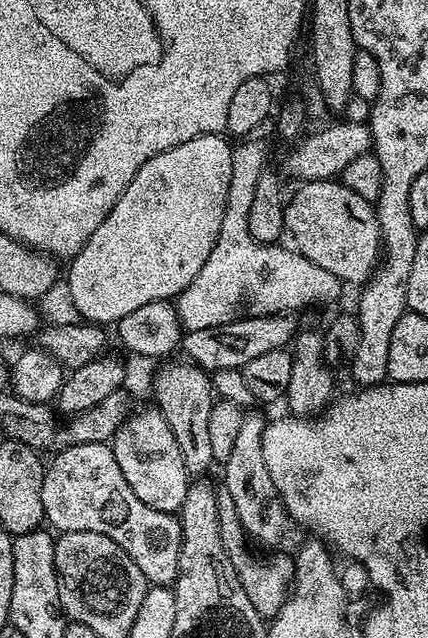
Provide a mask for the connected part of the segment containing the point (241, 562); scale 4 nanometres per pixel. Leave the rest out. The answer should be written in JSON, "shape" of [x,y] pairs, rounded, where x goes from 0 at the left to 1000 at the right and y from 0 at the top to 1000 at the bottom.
{"shape":[[[509,760],[502,768],[507,777],[509,828],[516,832],[519,853],[526,865],[535,865],[535,878],[544,878],[544,890],[563,909],[563,922],[572,922],[572,934],[591,945],[591,953],[619,972],[640,969],[645,959],[671,945],[671,933],[689,904],[689,884],[678,867],[643,868],[636,875],[603,875],[584,862],[582,845],[563,815],[554,809],[554,796],[544,792],[544,777],[535,777],[535,765]]]}

